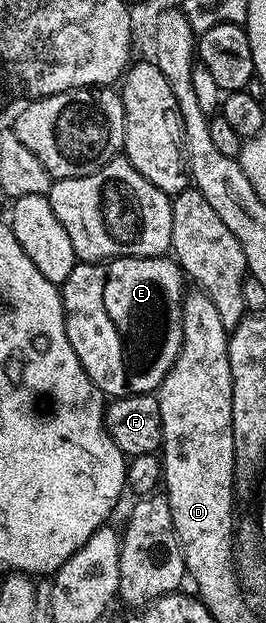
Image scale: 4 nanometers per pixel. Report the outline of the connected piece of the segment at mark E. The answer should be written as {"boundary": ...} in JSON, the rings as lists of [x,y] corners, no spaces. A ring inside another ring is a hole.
{"boundary":[[[168,256],[158,258],[110,258],[107,262],[77,261],[76,267],[70,272],[70,276],[62,283],[66,336],[70,336],[70,348],[74,348],[74,356],[78,356],[82,368],[86,368],[90,380],[99,388],[101,394],[112,398],[124,398],[127,394],[151,394],[159,391],[162,380],[166,380],[166,372],[170,372],[170,368],[182,348],[182,308],[184,307],[184,295],[186,293],[184,282],[186,283],[186,275],[180,269],[179,262]]]}

